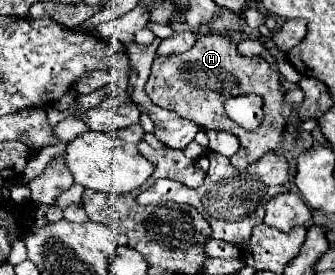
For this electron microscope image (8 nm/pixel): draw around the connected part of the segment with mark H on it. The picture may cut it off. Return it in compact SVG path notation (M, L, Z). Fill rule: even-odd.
M212 32L202 34L196 40L196 44L184 54L166 56L166 58L156 56L152 64L150 80L146 82L146 92L154 104L174 110L182 118L198 122L202 128L216 128L216 130L226 130L230 134L236 134L240 138L242 148L238 152L238 158L232 158L232 164L240 170L260 160L260 156L268 152L276 152L284 144L284 128L294 110L294 104L284 100L286 88L282 86L280 74L278 70L272 68L272 64L268 64L262 56L256 56L256 58L240 56L236 52L234 40L230 40L228 44L228 36L212 34ZM244 92L256 92L264 98L266 118L264 118L264 126L260 126L256 134L246 134L242 126L236 126L236 122L232 122L224 114L224 100Z

